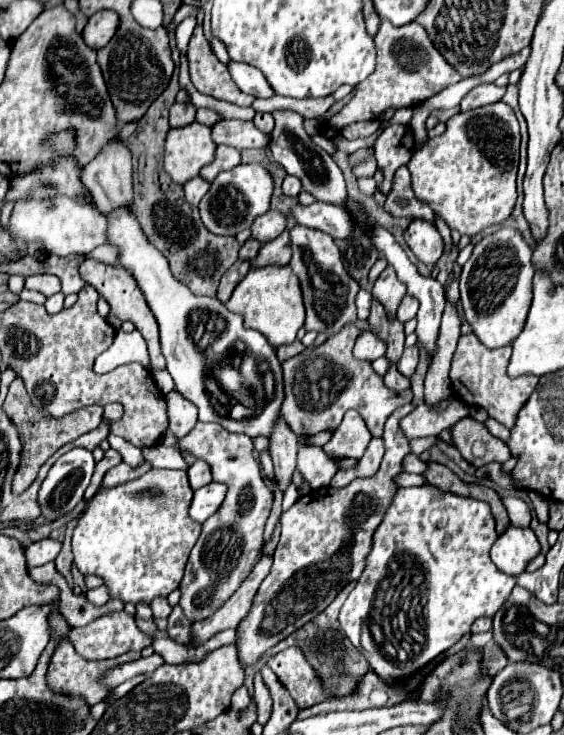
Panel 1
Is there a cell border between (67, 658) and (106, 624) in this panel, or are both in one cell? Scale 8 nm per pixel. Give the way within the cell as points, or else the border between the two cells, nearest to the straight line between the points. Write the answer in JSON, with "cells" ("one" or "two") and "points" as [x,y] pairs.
{"cells":"two","points":[[64,638],[71,643],[79,655],[91,661],[115,658],[132,650],[141,652]]}

